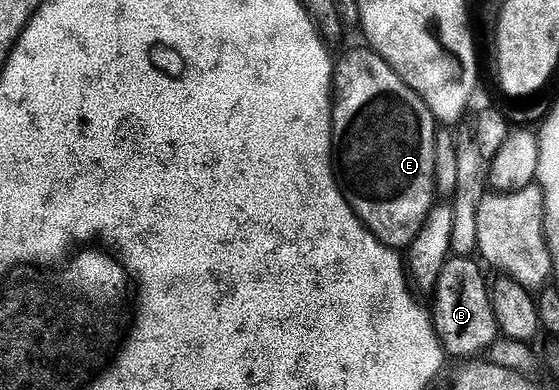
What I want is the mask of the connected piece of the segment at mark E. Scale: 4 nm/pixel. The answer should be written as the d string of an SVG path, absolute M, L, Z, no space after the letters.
M367 46L356 48L353 52L348 52L344 57L337 59L334 64L334 103L332 106L332 155L334 157L334 171L336 173L336 183L340 186L340 192L346 198L346 202L354 210L354 214L370 231L378 242L382 242L387 248L397 250L407 250L418 238L424 223L428 221L428 216L438 200L436 190L436 175L434 174L434 142L438 131L438 121L433 116L432 111L422 102L422 98L402 78L387 62L380 57L377 52L372 51Z

